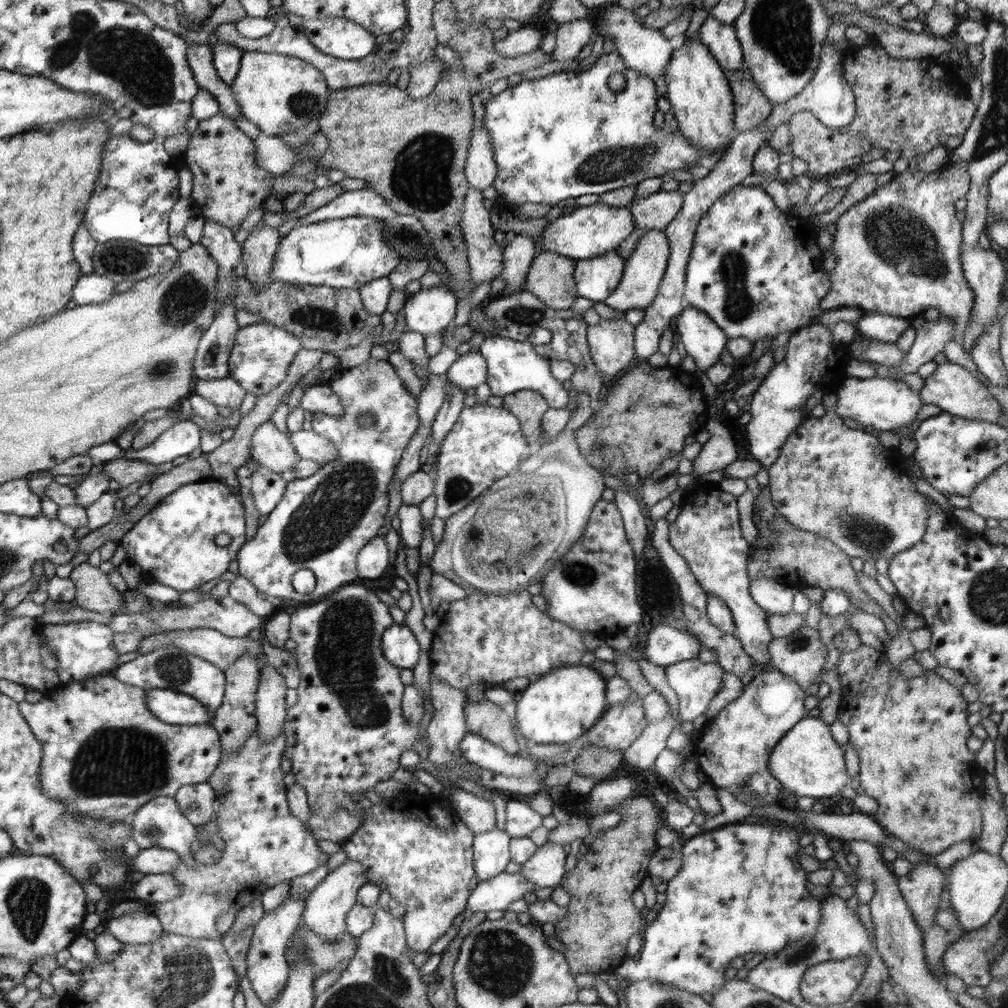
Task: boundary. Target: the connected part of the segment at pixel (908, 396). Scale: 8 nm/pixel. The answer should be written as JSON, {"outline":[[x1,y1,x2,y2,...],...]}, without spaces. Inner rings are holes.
{"outline":[[878,377,867,380,846,378,837,391,834,414,838,418,852,419,866,428,881,432,894,430,898,426,909,426,917,419,922,406,920,393,902,381]]}

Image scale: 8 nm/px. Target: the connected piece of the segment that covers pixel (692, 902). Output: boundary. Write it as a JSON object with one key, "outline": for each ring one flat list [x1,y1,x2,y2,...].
{"outline":[[744,821,735,822,729,825,722,825,716,827,711,831,700,832,698,835,689,838,683,842,682,848,682,867,674,878,668,882,668,889,666,894,666,903,658,910,658,916,652,924,644,930,644,936,641,937,643,943,637,958,627,958,623,964,616,969,626,983,642,980,654,980,662,984,675,986,682,990,687,990,692,994,701,996,702,993,712,992,715,993,725,983,725,972,730,967,730,963,734,958,744,956,748,953,765,954,765,959,768,957,780,954,789,942,795,941,805,937,806,935,813,935,814,931,818,928,819,920,821,919,821,904,822,901,816,900,814,896,808,891,808,873,800,867,797,853,802,850,799,844,801,836,782,827,776,827,773,824,762,824,757,821]]}

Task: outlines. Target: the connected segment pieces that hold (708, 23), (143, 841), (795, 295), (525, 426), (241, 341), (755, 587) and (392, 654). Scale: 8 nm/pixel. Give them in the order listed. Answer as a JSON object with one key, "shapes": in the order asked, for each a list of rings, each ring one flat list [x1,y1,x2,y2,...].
{"shapes":[[[712,13,698,30,699,41,708,47,710,54,726,73,733,73,745,68,742,47,740,46,733,25,720,22]],[[169,796,153,798,129,818,129,823,132,831,130,838,138,844,140,849,156,847,174,850,176,854,180,854,182,862,190,866,195,865,196,860,192,856,191,845,197,841,197,829,189,822,189,819,185,818,176,798]],[[760,182,736,185,698,221,685,270,684,302,706,313,728,339,744,338,752,345,758,340,777,338,785,330,797,331,819,322,823,314,819,304,830,290,831,272,822,266,824,250,818,245,817,234,812,224,806,224,802,233,790,226,785,212,776,207]],[[522,390,517,393,504,396,503,408,516,416,520,422,523,435,527,438,533,450,537,449,550,438,543,436,542,416,549,410,548,402,539,392,534,390]],[[263,322,247,325,238,329,236,334,234,348,228,360,229,376,236,379,246,392,255,394,256,397,260,394,268,394,286,379,288,367,302,346,300,337,275,324]],[[759,576,751,578,749,591,754,602,765,610,767,615,790,615,793,612,792,600,797,592,795,587]],[[395,623,381,636,385,657,394,666,412,669,420,658,420,645,408,626]]]}

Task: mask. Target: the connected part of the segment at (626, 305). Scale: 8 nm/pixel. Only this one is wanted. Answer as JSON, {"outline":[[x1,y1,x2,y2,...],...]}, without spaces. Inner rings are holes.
{"outline":[[663,230,642,231,633,253,625,259,622,278,617,289,604,300,610,308,625,311,630,308,644,309,651,305,658,294,658,287,663,279,670,254,670,243]]}

